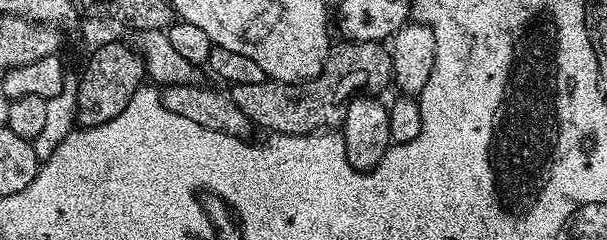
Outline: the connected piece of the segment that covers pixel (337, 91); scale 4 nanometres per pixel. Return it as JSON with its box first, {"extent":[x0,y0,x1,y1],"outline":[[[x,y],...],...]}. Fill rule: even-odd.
{"extent":[230,39,392,136],"outline":[[[344,39],[344,44],[336,43],[327,56],[321,74],[311,80],[301,80],[297,84],[286,84],[280,80],[266,79],[261,84],[249,86],[234,85],[230,89],[231,101],[251,119],[252,125],[257,129],[268,128],[266,131],[280,136],[308,136],[314,132],[342,129],[343,119],[347,116],[349,101],[359,93],[379,94],[387,84],[392,83],[392,58],[390,49],[381,42]]]}

